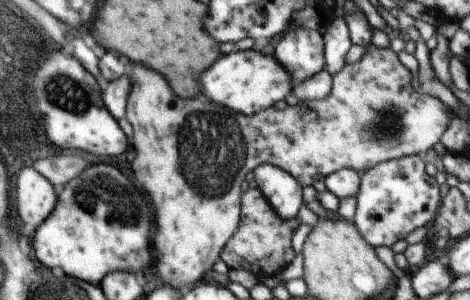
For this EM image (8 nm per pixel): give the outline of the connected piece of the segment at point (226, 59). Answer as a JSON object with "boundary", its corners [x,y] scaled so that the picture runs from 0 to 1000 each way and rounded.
{"boundary":[[[534,167],[472,180],[419,267],[423,307],[443,337],[472,347],[472,357],[521,387],[538,387],[583,357],[587,340],[606,333],[619,313],[626,287],[615,243],[606,240],[579,183]]]}

